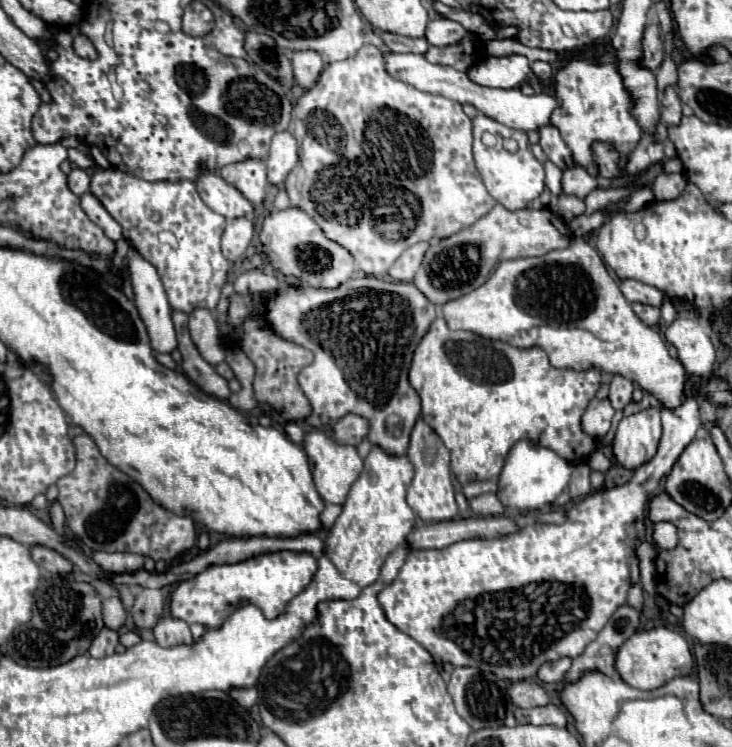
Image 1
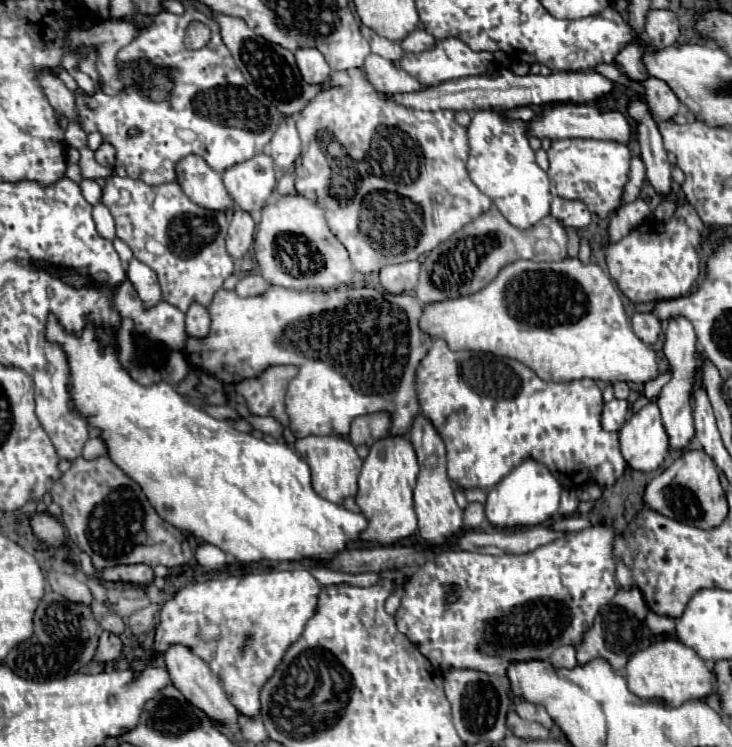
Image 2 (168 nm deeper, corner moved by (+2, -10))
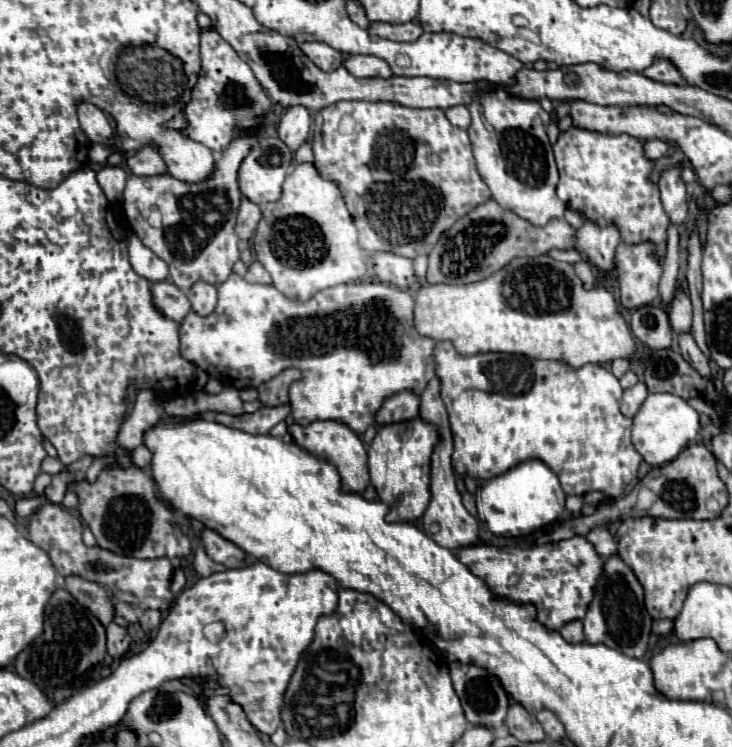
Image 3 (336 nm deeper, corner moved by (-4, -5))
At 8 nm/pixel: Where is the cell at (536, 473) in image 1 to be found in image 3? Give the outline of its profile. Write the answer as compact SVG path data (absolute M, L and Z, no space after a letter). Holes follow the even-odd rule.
M530 459L486 481L476 491L476 509L494 535L524 537L552 525L564 511L564 499L566 495L552 469L538 459Z

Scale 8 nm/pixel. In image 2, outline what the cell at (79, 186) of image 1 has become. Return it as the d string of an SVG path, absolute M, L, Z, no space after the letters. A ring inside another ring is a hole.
M82 180L80 182L80 190L84 194L84 200L90 204L98 204L100 196L102 196L102 186L96 180Z

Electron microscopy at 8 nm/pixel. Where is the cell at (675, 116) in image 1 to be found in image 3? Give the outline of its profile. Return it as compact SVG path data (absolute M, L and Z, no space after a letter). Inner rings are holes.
M666 59L654 61L648 69L644 69L644 75L652 77L656 81L662 81L662 83L674 83L674 85L682 85L684 83L682 81L682 73L678 73L676 65L672 65Z

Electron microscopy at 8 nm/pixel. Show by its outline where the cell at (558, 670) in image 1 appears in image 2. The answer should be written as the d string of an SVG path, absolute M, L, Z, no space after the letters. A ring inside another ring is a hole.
M560 646L560 648L556 648L552 652L552 656L550 656L550 662L556 668L568 668L570 670L572 666L578 664L576 662L576 650L574 650L574 646Z

